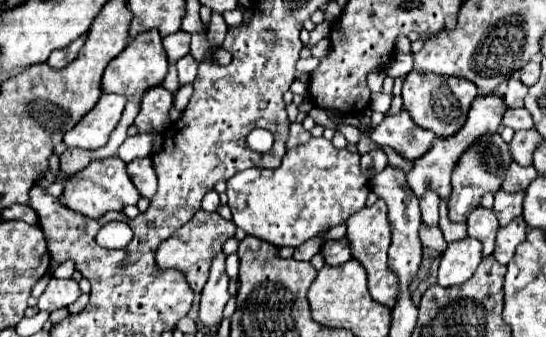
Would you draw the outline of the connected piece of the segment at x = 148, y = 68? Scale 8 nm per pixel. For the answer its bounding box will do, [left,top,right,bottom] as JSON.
[60,30,168,174]

